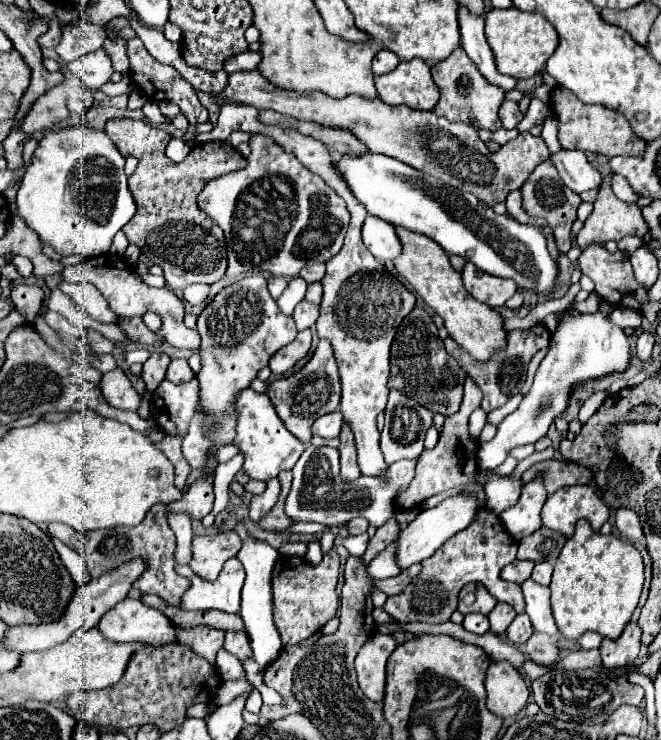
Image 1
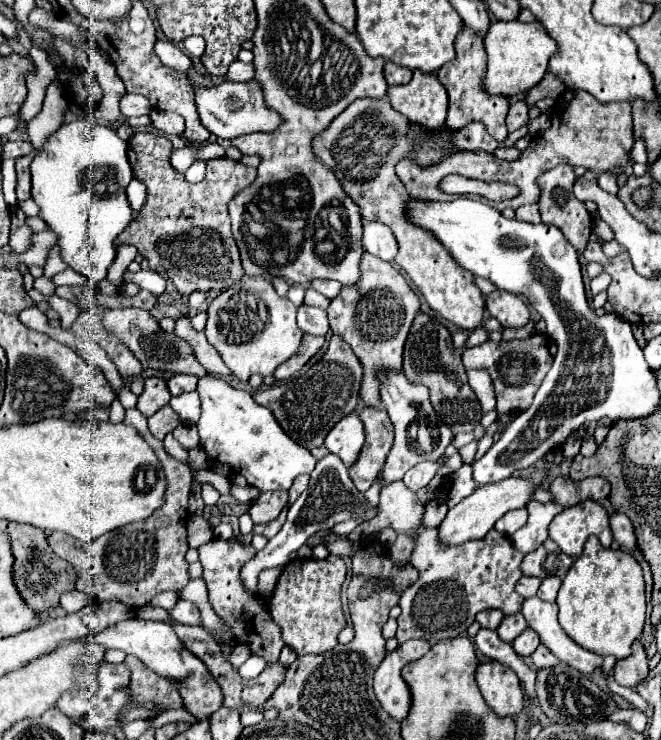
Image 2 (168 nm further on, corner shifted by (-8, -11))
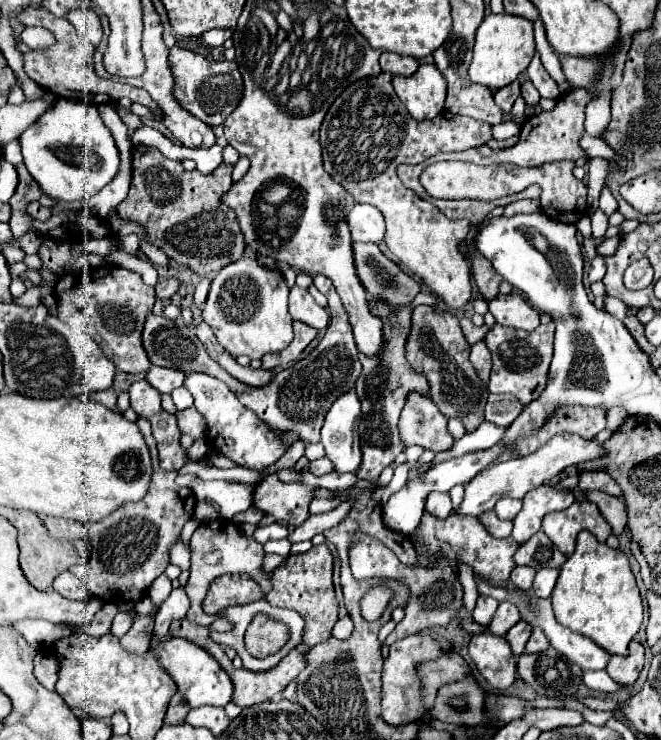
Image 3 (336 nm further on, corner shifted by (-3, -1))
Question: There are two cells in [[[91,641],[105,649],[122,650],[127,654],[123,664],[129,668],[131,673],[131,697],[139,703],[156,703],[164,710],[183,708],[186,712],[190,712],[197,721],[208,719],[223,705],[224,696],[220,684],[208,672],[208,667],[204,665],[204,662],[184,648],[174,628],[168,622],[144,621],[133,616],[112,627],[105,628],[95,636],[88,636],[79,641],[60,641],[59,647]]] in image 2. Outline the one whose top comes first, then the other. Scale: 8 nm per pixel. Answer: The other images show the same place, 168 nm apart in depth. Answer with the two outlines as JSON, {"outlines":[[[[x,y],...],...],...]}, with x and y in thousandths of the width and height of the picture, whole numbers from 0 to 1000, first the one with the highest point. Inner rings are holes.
{"outlines":[[[[201,832],[194,838],[169,845],[169,847],[159,849],[157,853],[148,854],[144,859],[133,859],[132,862],[120,864],[120,866],[91,866],[89,874],[98,874],[116,868],[135,869],[138,866],[156,873],[159,877],[185,878],[192,885],[203,885],[210,892],[215,892],[216,897],[224,900],[230,908],[257,918],[271,930],[271,938],[277,946],[277,958],[281,962],[287,962],[298,974],[315,972],[319,965],[328,962],[337,953],[339,941],[333,924],[315,908],[315,901],[309,899],[309,895],[278,876],[269,858],[263,854],[263,849],[254,841],[218,839],[210,834]]],[[[192,885],[186,897],[198,909],[198,942],[210,950],[236,950],[248,959],[277,957],[271,930],[257,918],[236,911],[203,885]]]]}

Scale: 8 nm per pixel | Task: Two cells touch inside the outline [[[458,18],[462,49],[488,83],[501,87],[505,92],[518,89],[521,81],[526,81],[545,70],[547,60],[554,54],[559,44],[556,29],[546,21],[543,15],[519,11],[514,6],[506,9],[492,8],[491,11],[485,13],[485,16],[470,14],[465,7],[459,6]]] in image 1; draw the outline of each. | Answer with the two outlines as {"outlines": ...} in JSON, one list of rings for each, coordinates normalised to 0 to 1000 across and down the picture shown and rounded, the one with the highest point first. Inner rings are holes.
{"outlines":[[[[694,8],[693,24],[697,64],[717,84],[725,99],[737,107],[738,112],[758,118],[764,124],[784,120],[787,108],[756,100],[750,92],[750,78],[734,50],[734,22],[711,19],[703,9]]],[[[781,9],[744,11],[734,18],[734,50],[750,78],[756,100],[796,109],[825,95],[828,81],[846,59],[844,45],[821,20],[791,16]]]]}

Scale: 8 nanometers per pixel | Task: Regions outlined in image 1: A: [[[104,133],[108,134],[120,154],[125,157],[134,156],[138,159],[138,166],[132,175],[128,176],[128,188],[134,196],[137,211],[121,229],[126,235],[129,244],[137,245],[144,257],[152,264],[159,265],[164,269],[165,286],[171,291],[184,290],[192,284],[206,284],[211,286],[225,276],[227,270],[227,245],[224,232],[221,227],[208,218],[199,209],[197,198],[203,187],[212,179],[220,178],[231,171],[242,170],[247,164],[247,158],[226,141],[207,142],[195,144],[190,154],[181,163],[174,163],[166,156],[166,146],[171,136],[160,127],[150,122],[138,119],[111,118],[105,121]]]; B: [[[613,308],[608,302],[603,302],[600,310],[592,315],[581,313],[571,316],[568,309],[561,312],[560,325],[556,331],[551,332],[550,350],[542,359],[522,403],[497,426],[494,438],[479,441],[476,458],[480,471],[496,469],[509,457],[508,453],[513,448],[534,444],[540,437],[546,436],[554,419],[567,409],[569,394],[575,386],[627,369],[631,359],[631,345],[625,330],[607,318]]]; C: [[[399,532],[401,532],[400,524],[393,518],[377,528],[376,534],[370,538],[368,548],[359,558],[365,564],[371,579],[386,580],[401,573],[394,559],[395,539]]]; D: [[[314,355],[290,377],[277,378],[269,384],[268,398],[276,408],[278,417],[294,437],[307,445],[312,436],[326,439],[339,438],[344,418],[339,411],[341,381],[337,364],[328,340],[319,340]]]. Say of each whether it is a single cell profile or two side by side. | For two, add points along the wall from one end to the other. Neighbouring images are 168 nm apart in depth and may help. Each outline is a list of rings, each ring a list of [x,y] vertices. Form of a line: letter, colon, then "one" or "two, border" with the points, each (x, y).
A: one
B: one
C: two, border (394, 542), (390, 542), (365, 564)
D: two, border (338, 410), (321, 414), (311, 424), (310, 430), (313, 434)

